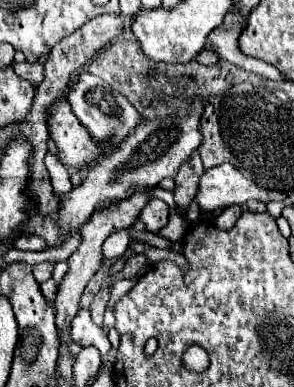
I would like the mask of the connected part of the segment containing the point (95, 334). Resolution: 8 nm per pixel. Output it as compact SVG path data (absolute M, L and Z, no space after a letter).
M84 308L76 314L76 318L72 320L72 338L74 342L82 344L82 346L96 346L102 354L102 358L106 360L106 354L110 350L110 342L108 342L108 336L106 332L96 326L90 318L90 312Z

